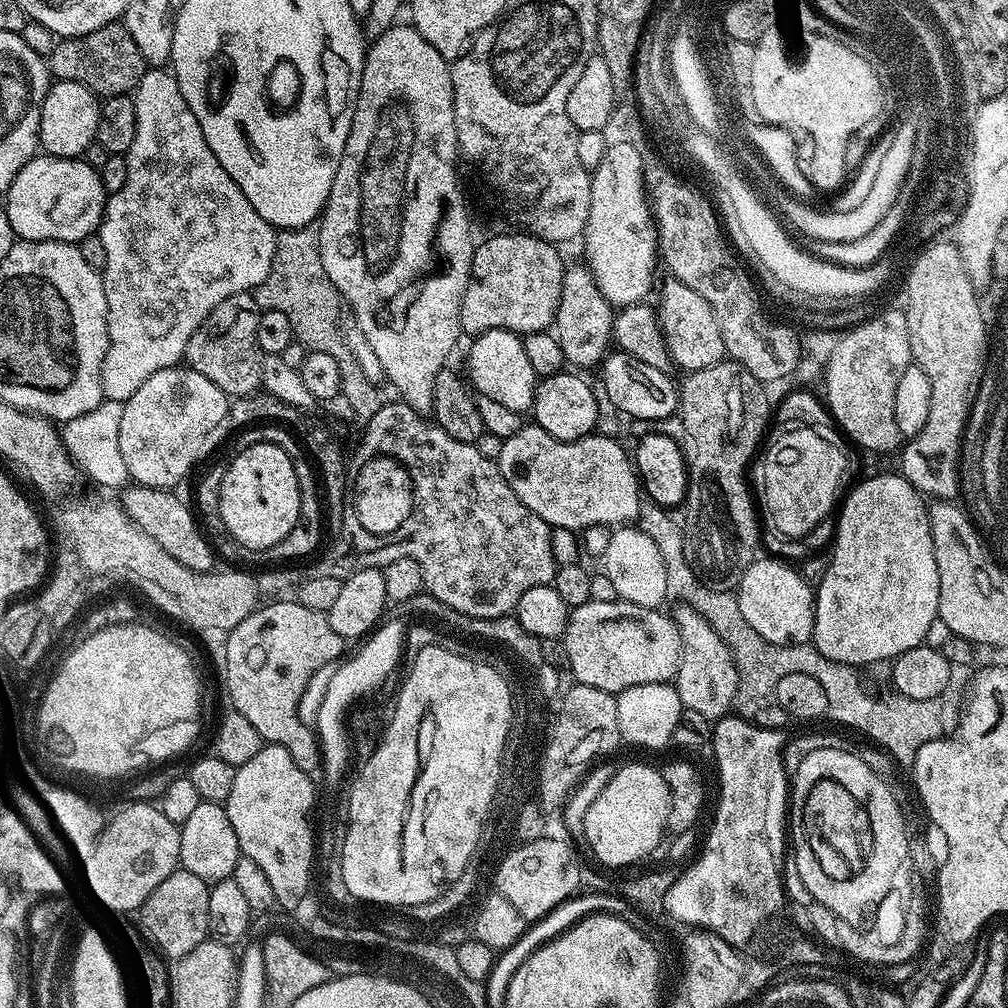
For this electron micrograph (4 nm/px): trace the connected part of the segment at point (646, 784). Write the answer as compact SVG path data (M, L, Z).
M628 764L625 768L620 766L615 769L613 777L598 794L596 804L588 814L588 839L595 844L604 860L612 863L633 860L653 847L668 811L666 787L659 767Z

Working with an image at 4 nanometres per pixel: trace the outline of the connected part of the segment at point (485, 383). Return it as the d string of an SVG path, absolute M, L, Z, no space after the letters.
M495 328L479 333L473 340L476 341L468 352L468 374L466 373L471 387L477 393L505 405L507 409L527 413L536 397L538 377L534 366L530 366L530 361L526 359L523 339L505 328Z

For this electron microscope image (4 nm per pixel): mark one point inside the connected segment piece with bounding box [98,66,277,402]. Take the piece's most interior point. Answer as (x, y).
(180, 237)

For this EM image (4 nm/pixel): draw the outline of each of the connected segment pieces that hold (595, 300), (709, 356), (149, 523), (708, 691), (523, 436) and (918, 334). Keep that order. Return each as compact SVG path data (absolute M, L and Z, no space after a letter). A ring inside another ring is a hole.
M569 263L564 269L562 298L558 302L554 325L554 335L556 341L562 346L565 361L569 365L577 364L577 366L572 365L577 369L588 368L591 364L599 365L613 343L613 319L614 305L602 294L595 277L592 276L591 269L583 263Z
M668 278L668 281L661 286L658 319L668 354L677 369L684 368L685 373L697 372L725 359L722 330L718 326L718 318L710 302L706 302L702 294L698 294L681 280Z
M128 486L123 489L122 503L124 512L134 521L170 558L178 558L182 566L186 566L195 572L213 571L218 556L209 541L209 537L202 531L193 509L183 504L178 497L172 496L171 491L162 488L145 488L143 486ZM197 524L197 525L196 525Z
M687 606L677 609L674 619L680 635L680 669L676 671L674 683L678 698L685 709L704 714L711 722L717 721L733 711L732 699L738 696L738 670L734 658L726 642L718 638L714 626L710 626L702 614Z
M528 422L518 430L513 437L504 440L502 446L502 454L498 461L502 478L506 478L506 482L510 486L510 490L514 490L514 494L518 494L518 498L530 510L534 510L534 514L538 514L538 518L542 518L552 528L571 528L579 530L586 526L598 526L599 524L607 524L609 526L628 526L633 523L640 515L640 505L642 503L642 485L638 479L638 473L634 467L633 461L624 453L624 448L616 440L611 440L608 436L596 436L597 434L589 434L581 438L581 440L559 440L554 438L546 430L542 430L539 424Z
M955 243L930 245L913 262L912 269L908 272L908 284L914 288L914 302L906 306L910 326L910 350L914 363L920 367L922 374L926 374L926 378L930 378L930 415L919 434L903 445L899 453L899 471L925 497L955 501L961 495L961 444L968 416L983 380L984 367L989 359L990 328L989 325L984 325L984 312L980 309L979 298L976 297L978 289L968 277Z

